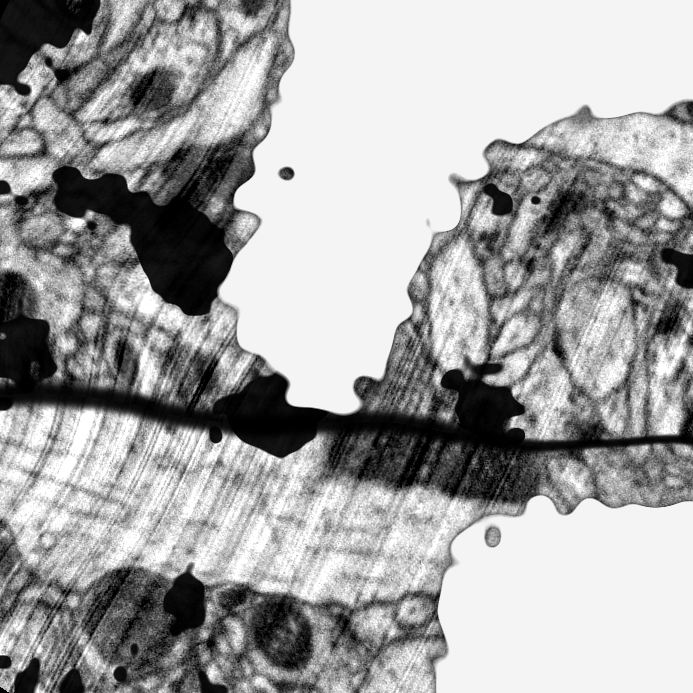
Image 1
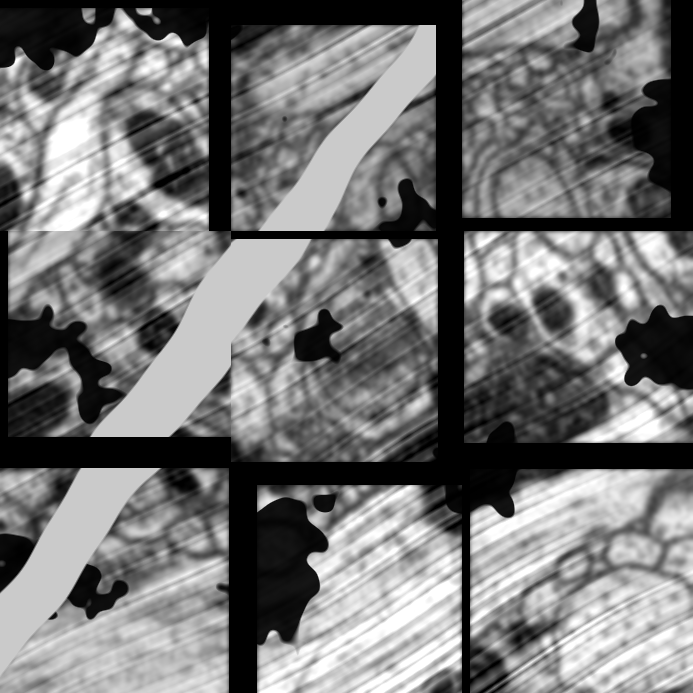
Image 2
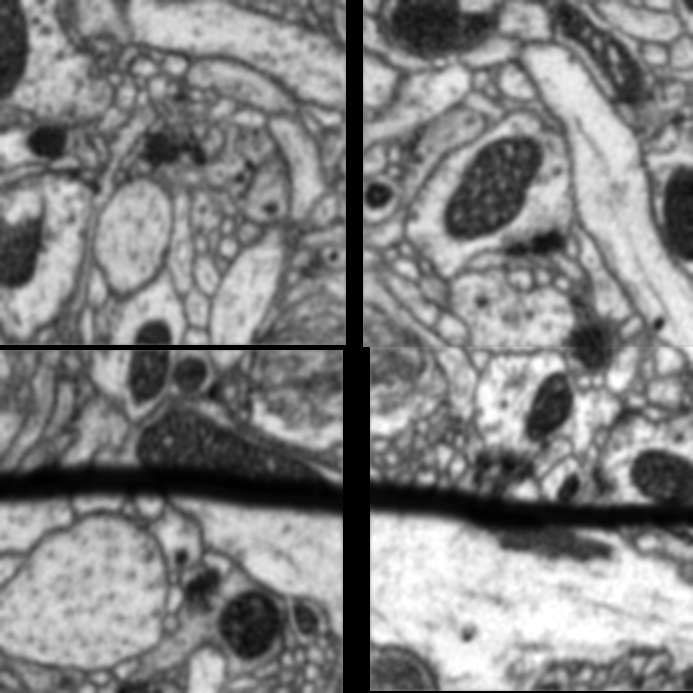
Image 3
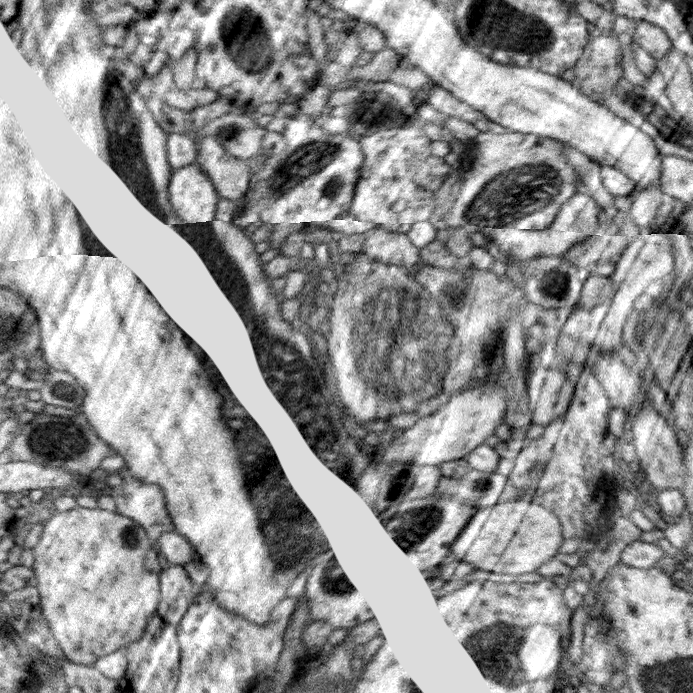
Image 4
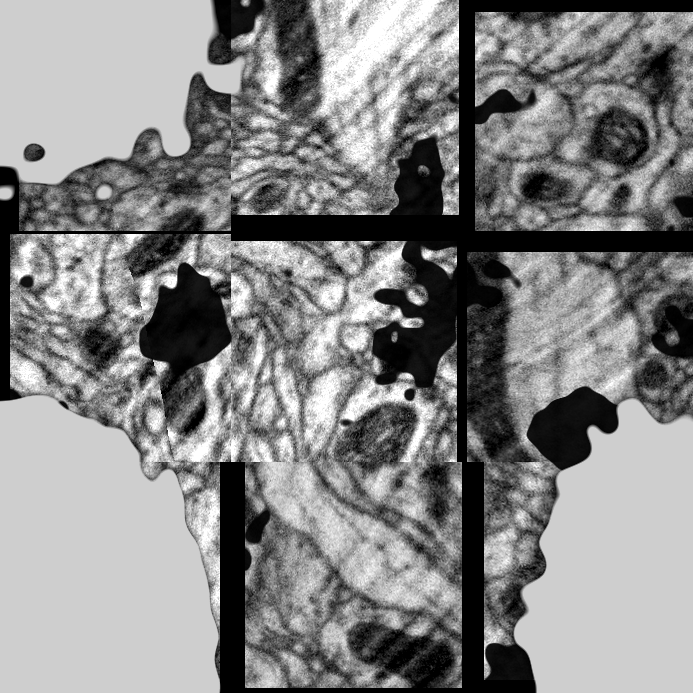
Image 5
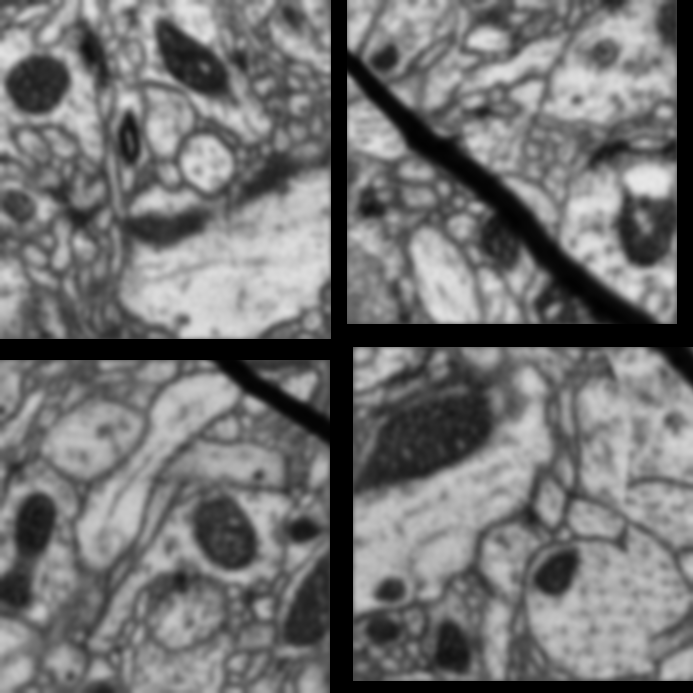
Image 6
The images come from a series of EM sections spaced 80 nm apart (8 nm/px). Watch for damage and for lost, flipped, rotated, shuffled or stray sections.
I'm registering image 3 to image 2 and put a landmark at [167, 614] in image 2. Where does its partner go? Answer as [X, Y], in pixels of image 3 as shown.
[574, 551]

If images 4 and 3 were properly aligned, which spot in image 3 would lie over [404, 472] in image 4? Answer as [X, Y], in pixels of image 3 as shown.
[203, 376]

